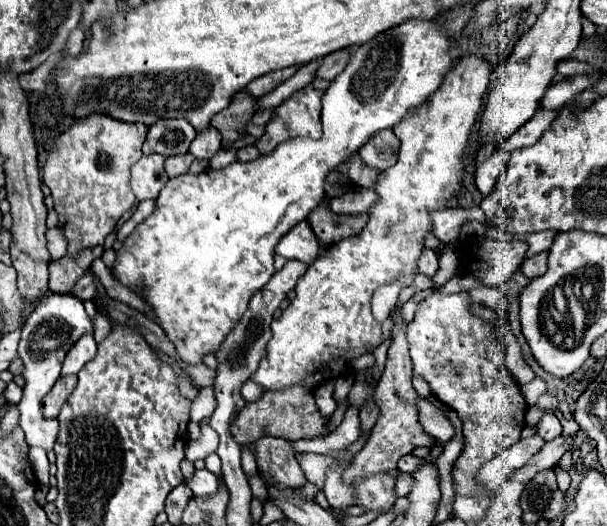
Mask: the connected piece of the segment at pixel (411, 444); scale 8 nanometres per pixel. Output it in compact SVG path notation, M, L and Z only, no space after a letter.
M399 311L395 313L395 327L391 331L393 343L387 353L387 365L383 375L377 381L375 389L375 403L379 405L379 421L371 429L371 437L367 445L357 453L351 469L347 469L347 481L353 481L355 477L363 477L363 473L379 473L383 469L397 469L397 461L401 455L411 453L415 447L431 447L435 445L433 437L429 437L419 421L419 409L417 409L417 391L411 385L413 371L411 371L411 359L407 353L407 339L405 339L405 325L399 323Z

